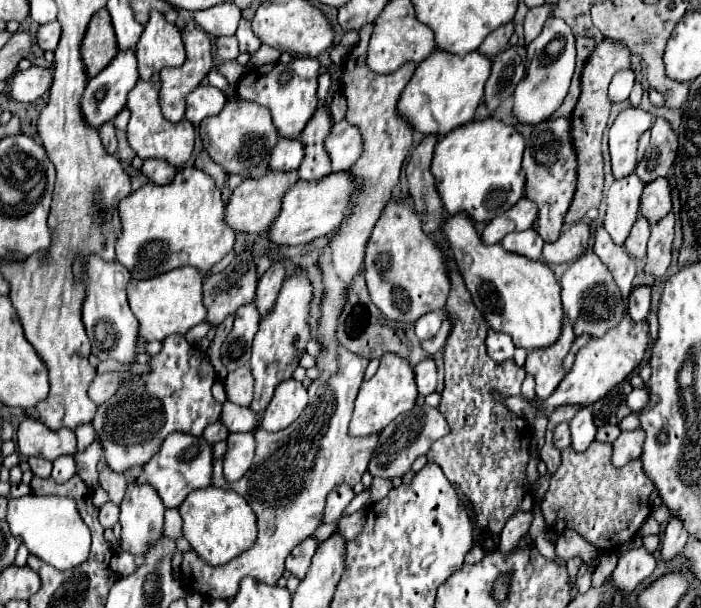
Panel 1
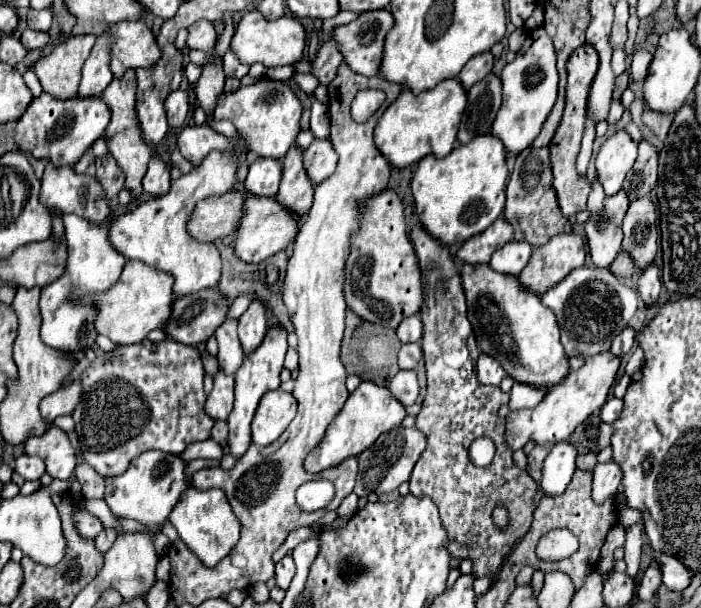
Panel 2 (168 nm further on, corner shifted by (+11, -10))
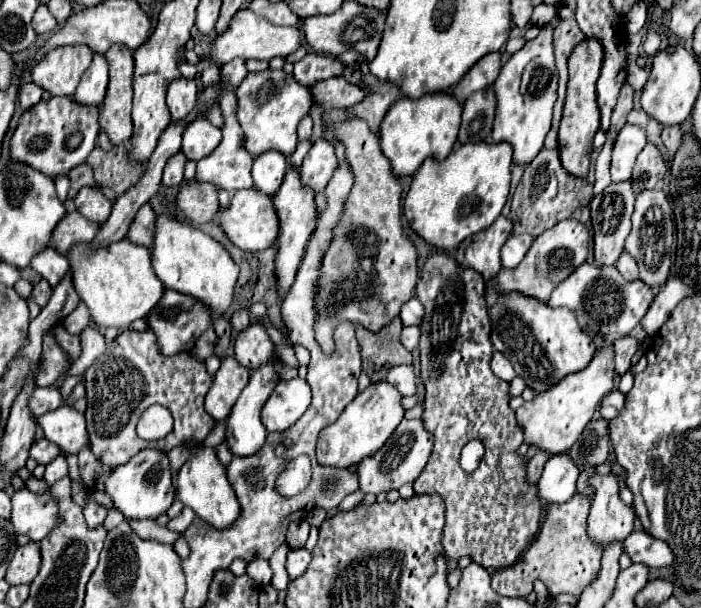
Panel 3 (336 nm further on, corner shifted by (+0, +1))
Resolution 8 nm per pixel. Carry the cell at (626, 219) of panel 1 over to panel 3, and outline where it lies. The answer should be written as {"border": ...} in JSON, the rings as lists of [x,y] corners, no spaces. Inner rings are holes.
{"border":[[[611,182],[603,192],[595,194],[591,200],[591,222],[593,222],[593,258],[597,266],[613,266],[623,252],[623,242],[631,228],[635,194],[631,192],[631,182]]]}

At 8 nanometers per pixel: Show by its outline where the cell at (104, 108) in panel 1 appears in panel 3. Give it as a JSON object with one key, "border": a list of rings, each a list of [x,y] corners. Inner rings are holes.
{"border":[[[49,98],[31,110],[23,112],[19,126],[11,138],[11,160],[23,162],[45,176],[65,176],[71,168],[83,164],[97,144],[99,134],[99,106],[77,108],[71,98]]]}

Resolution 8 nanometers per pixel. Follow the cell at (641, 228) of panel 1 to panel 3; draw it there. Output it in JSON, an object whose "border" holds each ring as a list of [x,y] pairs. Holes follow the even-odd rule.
{"border":[[[625,252],[619,256],[615,268],[619,270],[619,274],[621,274],[625,280],[637,280],[637,278],[639,278],[639,270],[637,270],[635,260],[631,260]]]}

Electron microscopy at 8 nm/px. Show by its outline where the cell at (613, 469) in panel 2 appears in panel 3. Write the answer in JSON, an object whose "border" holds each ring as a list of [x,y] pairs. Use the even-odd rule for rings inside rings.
{"border":[[[615,474],[595,476],[591,480],[595,486],[595,498],[587,516],[587,534],[603,550],[613,542],[621,542],[633,532],[635,512],[623,500],[619,500],[619,484]]]}

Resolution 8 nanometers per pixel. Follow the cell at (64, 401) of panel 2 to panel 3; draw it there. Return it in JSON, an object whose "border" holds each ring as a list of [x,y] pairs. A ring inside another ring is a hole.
{"border":[[[35,386],[27,404],[29,404],[31,416],[39,418],[39,416],[43,416],[49,410],[59,408],[63,404],[63,400],[61,400],[61,394],[59,394],[57,388],[53,388],[53,386],[47,386],[47,388]]]}

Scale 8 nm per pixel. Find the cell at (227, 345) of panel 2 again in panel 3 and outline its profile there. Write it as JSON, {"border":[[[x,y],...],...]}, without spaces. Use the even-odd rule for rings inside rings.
{"border":[[[237,310],[237,312],[233,312],[233,314],[231,314],[231,324],[233,324],[233,328],[235,328],[237,332],[245,330],[245,328],[251,324],[251,314],[249,314],[249,310]]]}

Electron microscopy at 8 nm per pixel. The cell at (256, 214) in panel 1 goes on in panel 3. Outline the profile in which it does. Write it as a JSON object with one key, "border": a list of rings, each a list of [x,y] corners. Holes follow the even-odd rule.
{"border":[[[197,180],[183,182],[177,194],[177,206],[193,224],[211,222],[219,210],[217,186]]]}

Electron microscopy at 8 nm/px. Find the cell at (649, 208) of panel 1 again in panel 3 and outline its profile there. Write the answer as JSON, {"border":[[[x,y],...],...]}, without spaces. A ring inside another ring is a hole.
{"border":[[[653,188],[641,192],[635,202],[635,212],[631,216],[631,232],[625,240],[625,252],[637,260],[639,278],[647,286],[661,288],[671,276],[671,246],[675,240],[675,216],[669,198],[663,190]]]}

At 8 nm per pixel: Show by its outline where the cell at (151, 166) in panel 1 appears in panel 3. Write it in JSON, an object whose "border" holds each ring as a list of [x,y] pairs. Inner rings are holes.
{"border":[[[181,152],[175,154],[175,156],[171,156],[171,160],[167,160],[165,170],[163,170],[163,186],[165,188],[173,188],[173,186],[181,184],[185,162],[187,162],[187,158]]]}

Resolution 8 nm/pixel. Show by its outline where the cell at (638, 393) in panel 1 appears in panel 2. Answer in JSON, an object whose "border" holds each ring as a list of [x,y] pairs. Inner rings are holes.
{"border":[[[614,397],[614,399],[606,401],[606,405],[604,405],[604,407],[602,407],[602,411],[600,411],[602,421],[606,421],[606,423],[614,423],[614,421],[620,417],[622,407],[624,407],[622,399],[616,399],[616,397]]]}

